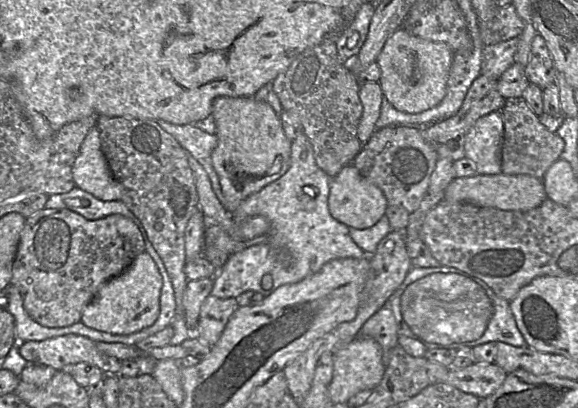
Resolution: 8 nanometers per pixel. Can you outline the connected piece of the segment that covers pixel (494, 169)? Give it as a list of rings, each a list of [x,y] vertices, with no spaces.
[[[499,111],[480,117],[465,136],[465,158],[476,165],[476,174],[501,173],[504,124]]]

